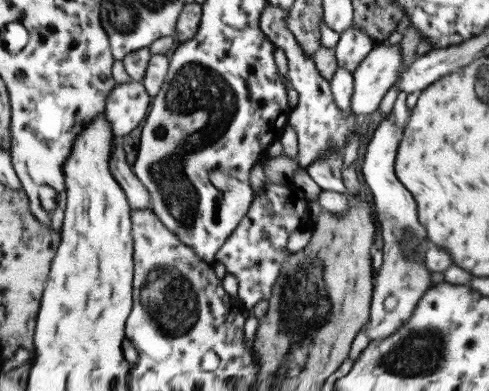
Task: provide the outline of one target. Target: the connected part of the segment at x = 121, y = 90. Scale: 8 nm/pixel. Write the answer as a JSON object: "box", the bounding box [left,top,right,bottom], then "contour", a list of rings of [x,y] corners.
{"box":[104,81,151,137],"contour":[[[140,81],[114,84],[104,104],[104,118],[113,137],[128,135],[148,112],[151,98]]]}

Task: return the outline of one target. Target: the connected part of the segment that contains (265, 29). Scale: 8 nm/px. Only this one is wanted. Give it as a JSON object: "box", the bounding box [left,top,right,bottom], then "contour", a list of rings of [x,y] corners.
{"box":[259,5,358,169],"contour":[[[267,5],[261,14],[259,14],[259,29],[263,32],[269,42],[276,48],[282,50],[287,64],[287,77],[296,90],[298,102],[291,109],[287,125],[293,129],[297,137],[297,154],[295,162],[301,169],[309,167],[327,154],[333,152],[343,152],[347,138],[352,136],[358,130],[354,116],[340,112],[336,108],[335,102],[332,102],[329,81],[319,75],[317,68],[313,65],[312,57],[305,55],[301,45],[295,41],[293,33],[287,29],[285,23],[288,9],[282,9],[277,6]]]}

